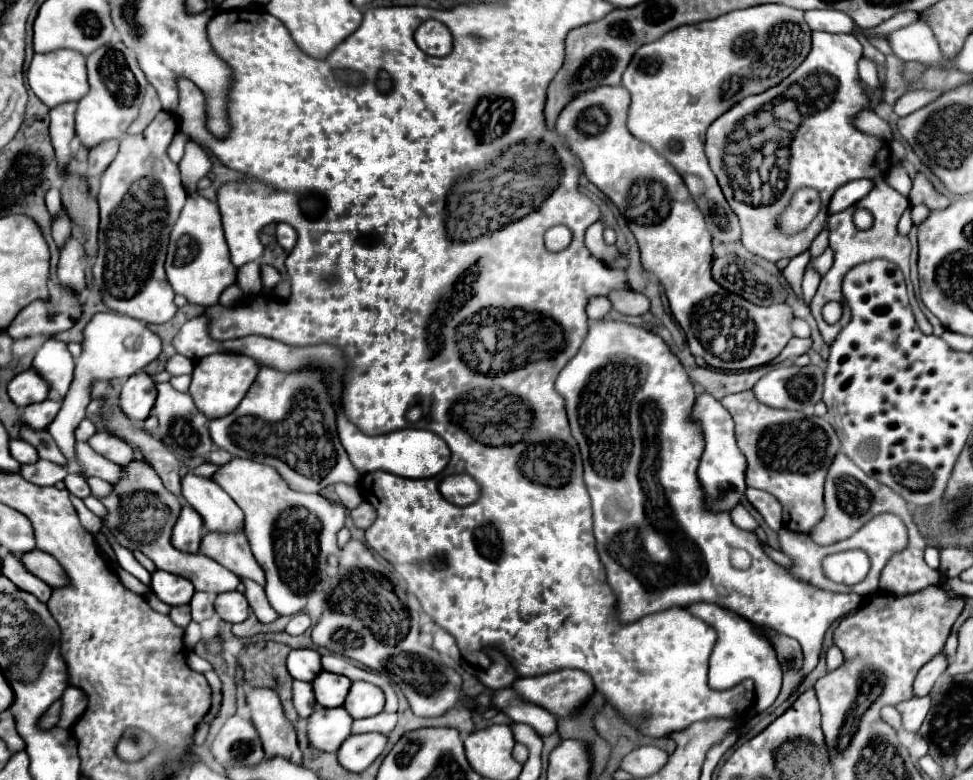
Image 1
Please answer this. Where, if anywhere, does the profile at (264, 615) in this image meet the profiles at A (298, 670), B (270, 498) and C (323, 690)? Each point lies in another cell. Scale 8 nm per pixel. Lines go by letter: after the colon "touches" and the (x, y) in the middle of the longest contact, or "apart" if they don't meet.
A: apart
B: touches (269, 602)
C: apart

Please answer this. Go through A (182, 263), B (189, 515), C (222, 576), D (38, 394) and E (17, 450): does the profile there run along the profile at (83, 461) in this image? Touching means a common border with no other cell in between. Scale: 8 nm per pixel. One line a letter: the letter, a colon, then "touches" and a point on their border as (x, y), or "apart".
A: apart
B: apart
C: touches (121, 476)
D: apart
E: apart

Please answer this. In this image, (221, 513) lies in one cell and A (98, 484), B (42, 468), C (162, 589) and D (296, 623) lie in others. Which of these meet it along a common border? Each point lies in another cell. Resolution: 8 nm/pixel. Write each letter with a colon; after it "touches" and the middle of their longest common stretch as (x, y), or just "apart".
A: apart
B: apart
C: apart
D: apart

